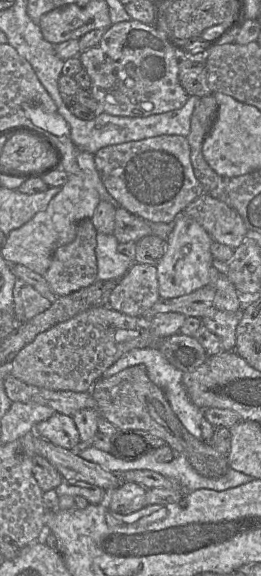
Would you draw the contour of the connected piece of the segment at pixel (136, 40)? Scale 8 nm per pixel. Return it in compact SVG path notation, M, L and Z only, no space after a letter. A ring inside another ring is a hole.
M133 19L112 24L100 41L81 52L78 58L90 77L90 91L102 112L113 116L146 117L180 109L188 100L189 95L179 82L179 54L150 24Z

